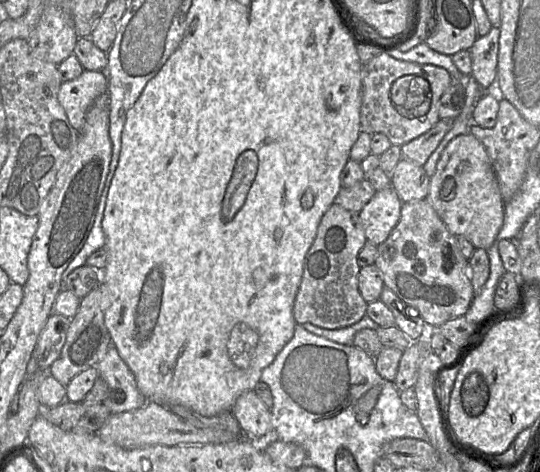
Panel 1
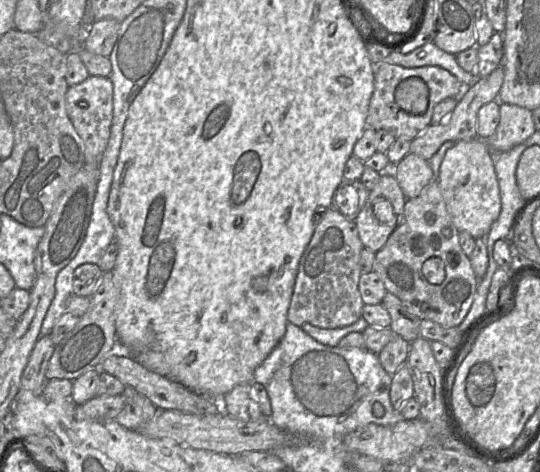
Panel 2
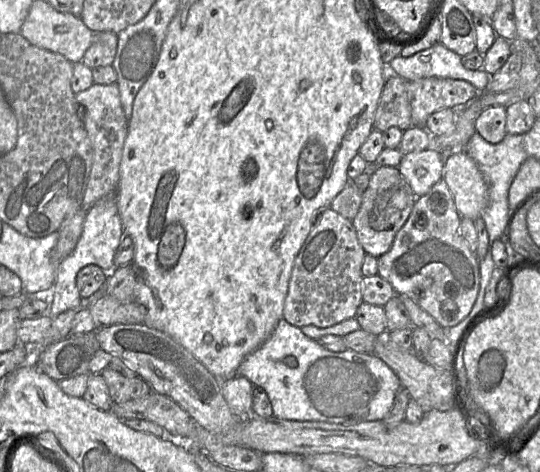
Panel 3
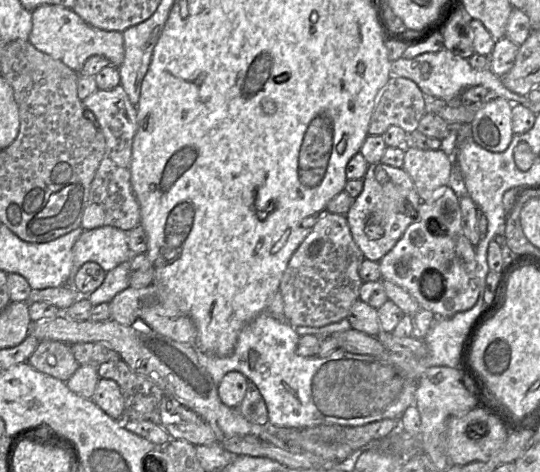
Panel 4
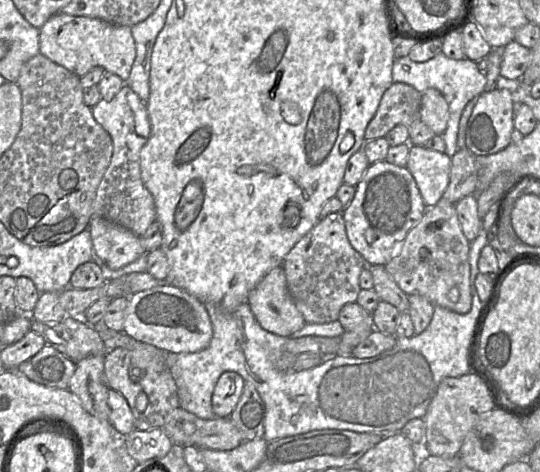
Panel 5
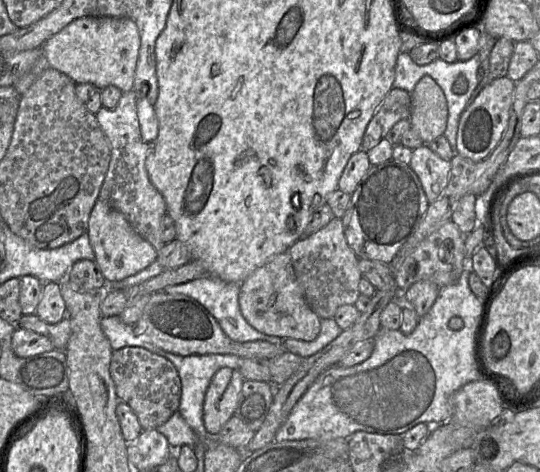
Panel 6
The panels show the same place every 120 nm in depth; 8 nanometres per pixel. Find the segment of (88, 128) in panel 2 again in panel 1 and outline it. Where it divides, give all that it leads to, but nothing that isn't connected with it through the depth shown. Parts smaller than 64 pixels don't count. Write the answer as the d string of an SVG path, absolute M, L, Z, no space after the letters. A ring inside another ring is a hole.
M84 70L76 79L61 84L58 92L59 103L78 133L81 133L84 127L87 111L99 96L107 93L107 88L105 71Z

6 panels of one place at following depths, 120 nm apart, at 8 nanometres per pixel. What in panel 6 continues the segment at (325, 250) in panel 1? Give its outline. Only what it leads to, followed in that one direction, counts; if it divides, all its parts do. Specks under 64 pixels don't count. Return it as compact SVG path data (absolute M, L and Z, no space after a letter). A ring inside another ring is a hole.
M334 217L325 227L308 236L299 239L288 250L291 256L297 280L303 290L305 299L310 308L321 318L333 318L338 307L343 305L354 305L360 296L359 283L363 277L358 267L359 258L349 247L342 219Z

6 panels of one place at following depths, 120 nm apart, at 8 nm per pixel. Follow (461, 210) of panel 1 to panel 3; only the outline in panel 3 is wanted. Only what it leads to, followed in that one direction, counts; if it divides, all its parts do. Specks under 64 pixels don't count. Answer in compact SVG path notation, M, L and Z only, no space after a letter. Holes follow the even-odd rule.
M464 151L453 153L443 167L443 179L462 218L476 220L488 205L488 190L475 161Z

